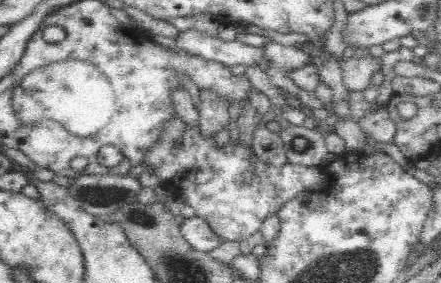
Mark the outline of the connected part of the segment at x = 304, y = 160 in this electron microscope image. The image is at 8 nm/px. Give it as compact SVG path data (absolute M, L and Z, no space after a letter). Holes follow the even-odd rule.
M310 121L303 123L301 126L291 124L288 128L281 128L279 136L283 140L288 161L303 164L304 166L323 165L323 159L329 150L324 136ZM297 136L302 136L308 140L306 149L301 152L294 150L292 147L292 140Z

